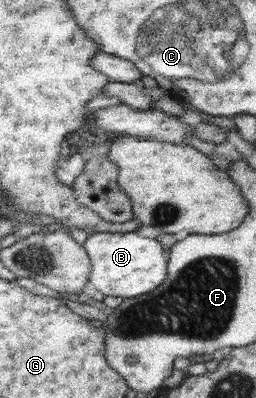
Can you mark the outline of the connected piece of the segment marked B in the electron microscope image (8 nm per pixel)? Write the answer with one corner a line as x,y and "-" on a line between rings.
99,232
90,234
83,245
92,260
90,282
104,295
135,298
141,294
152,293
167,278
167,254
157,237
138,236
134,232

